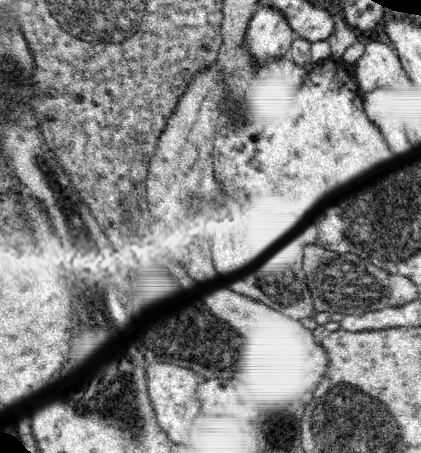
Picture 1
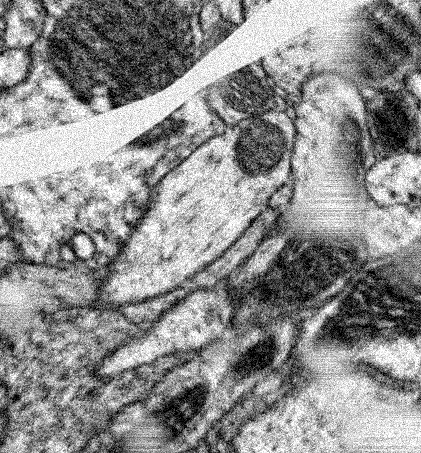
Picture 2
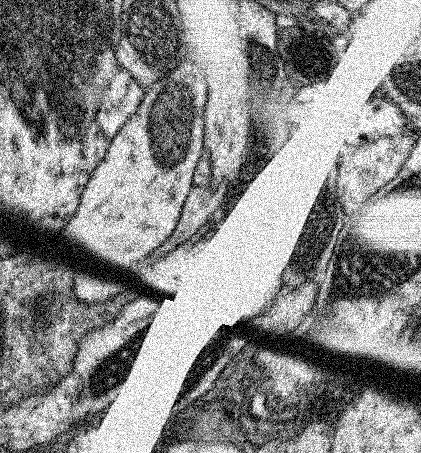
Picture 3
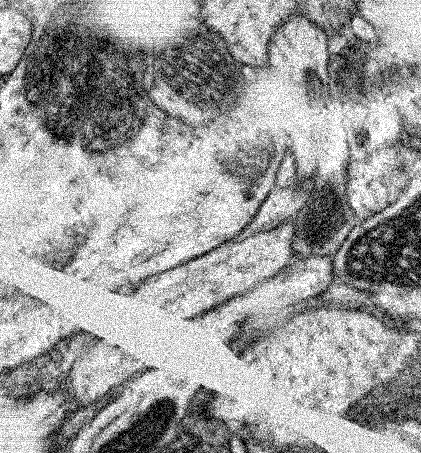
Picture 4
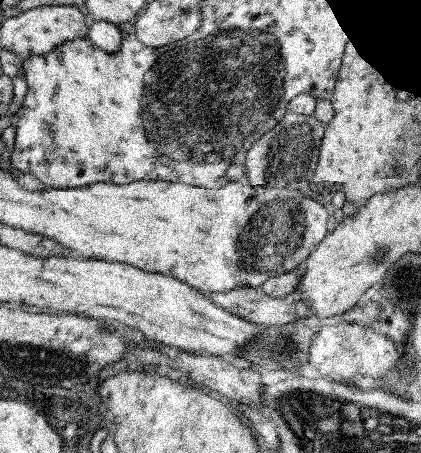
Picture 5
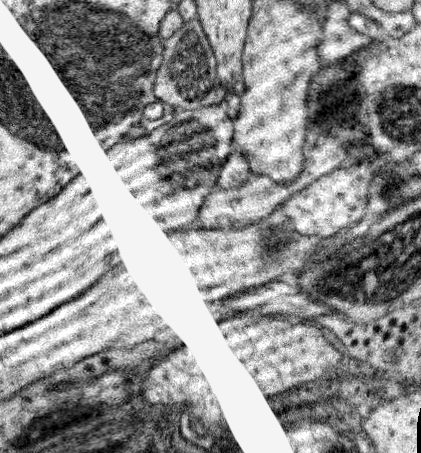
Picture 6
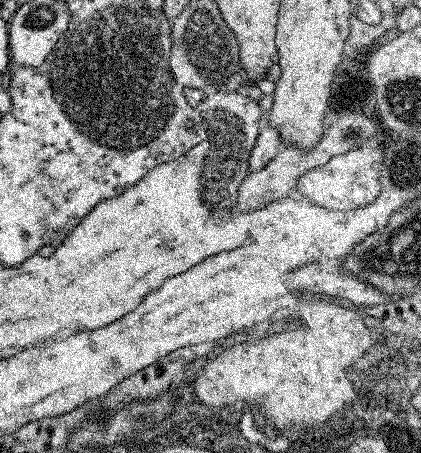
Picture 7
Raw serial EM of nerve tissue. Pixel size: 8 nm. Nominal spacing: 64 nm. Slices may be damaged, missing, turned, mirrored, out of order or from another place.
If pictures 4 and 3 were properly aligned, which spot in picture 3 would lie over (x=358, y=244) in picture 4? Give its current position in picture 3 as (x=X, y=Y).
(x=344, y=247)

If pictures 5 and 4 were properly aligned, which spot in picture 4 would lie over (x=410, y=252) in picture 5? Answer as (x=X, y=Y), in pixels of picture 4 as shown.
(x=327, y=62)

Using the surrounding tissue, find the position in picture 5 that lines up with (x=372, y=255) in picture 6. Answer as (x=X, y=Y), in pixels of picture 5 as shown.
(x=340, y=418)

